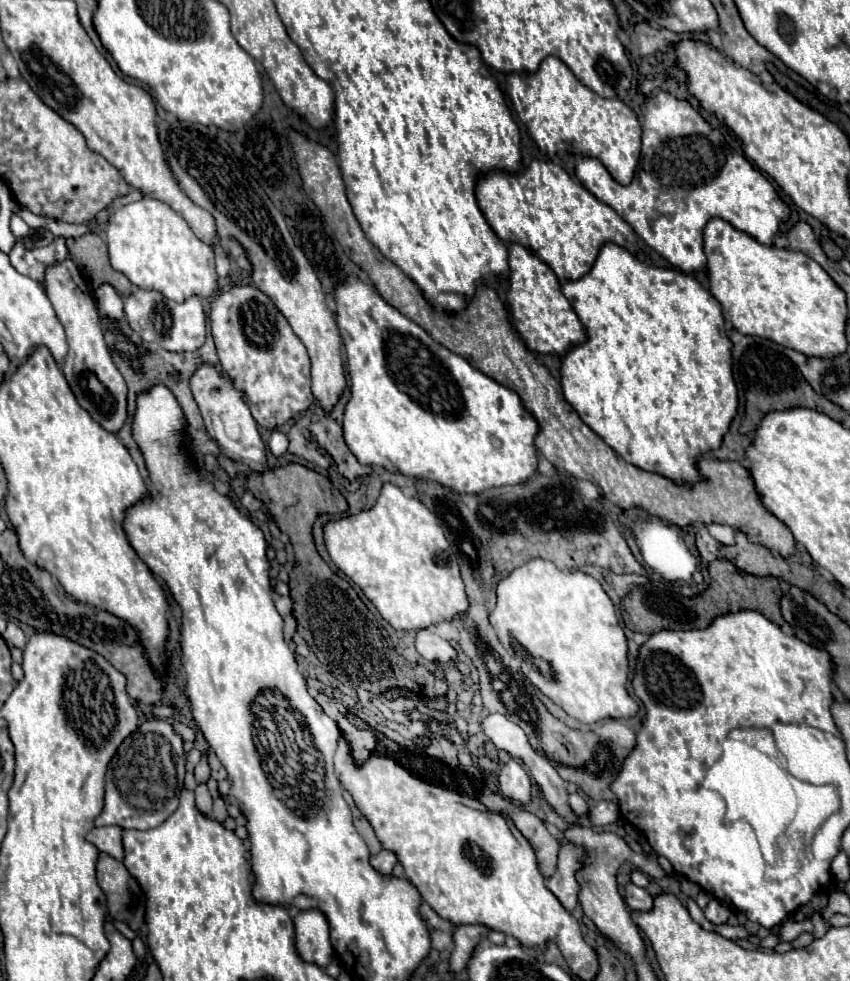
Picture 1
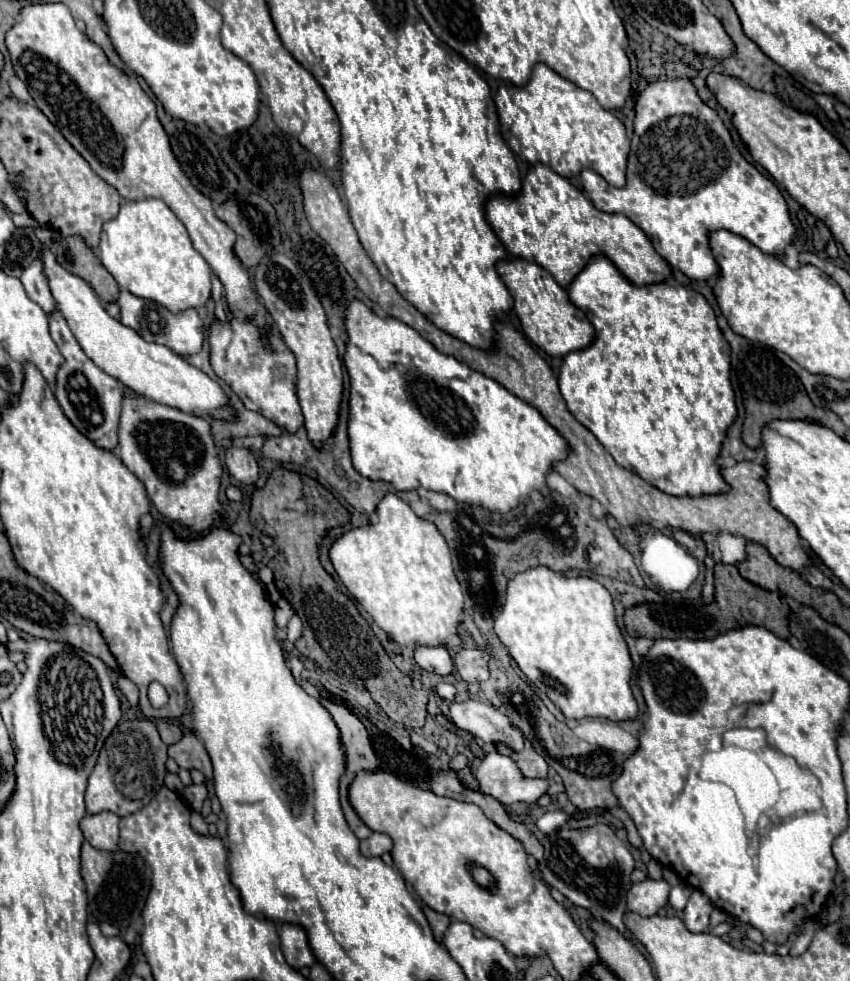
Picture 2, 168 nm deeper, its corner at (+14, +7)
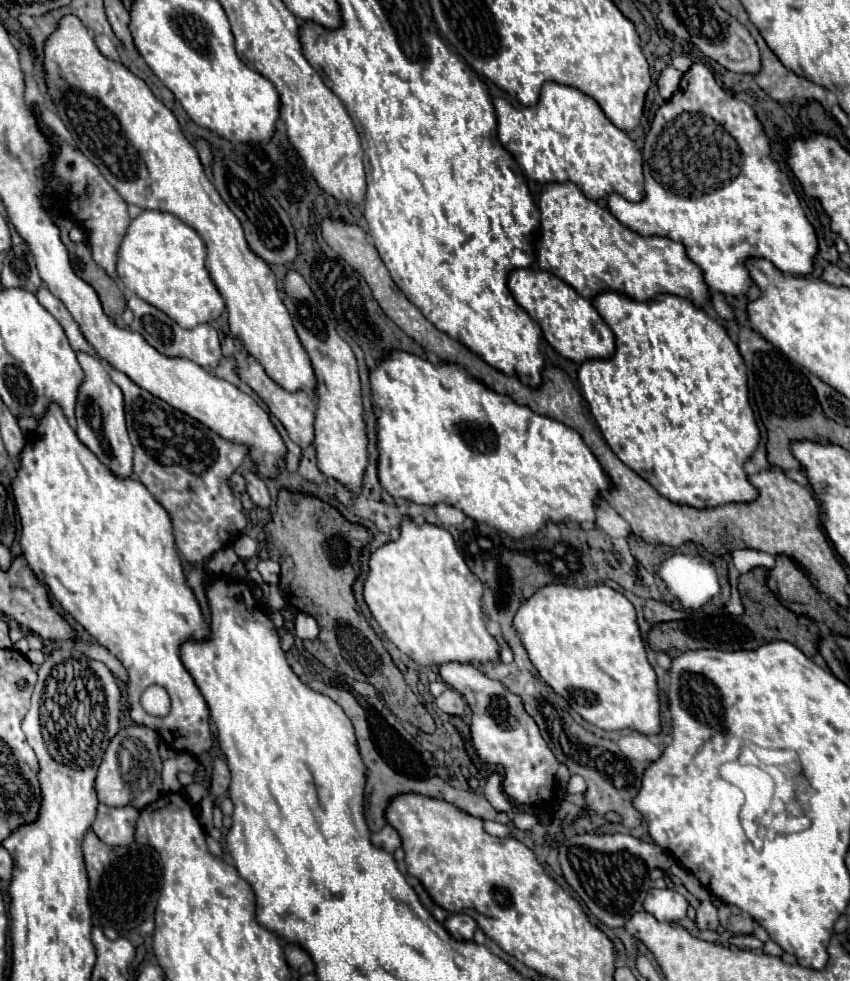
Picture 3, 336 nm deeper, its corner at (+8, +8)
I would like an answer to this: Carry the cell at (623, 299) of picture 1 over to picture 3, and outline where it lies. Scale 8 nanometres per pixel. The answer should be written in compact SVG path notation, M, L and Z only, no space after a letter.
M610 291L598 295L592 305L614 331L616 353L610 359L584 361L578 379L596 423L618 459L678 505L708 509L754 501L758 489L748 481L744 463L760 443L760 429L748 403L744 359L724 327L676 295L658 295L638 303Z

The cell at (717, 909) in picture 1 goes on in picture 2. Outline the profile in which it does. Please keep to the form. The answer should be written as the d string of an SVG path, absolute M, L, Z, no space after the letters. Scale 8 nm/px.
M694 890L684 908L684 924L690 932L706 932L712 910L714 904L710 902L710 898L706 898L706 894L702 894L700 890Z

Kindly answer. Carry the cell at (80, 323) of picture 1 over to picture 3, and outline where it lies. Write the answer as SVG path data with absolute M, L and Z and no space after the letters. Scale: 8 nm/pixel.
M82 351L76 353L78 361L86 373L84 383L78 393L76 403L76 421L78 421L78 439L120 479L132 477L132 443L124 423L124 399L118 385L110 381L106 367Z

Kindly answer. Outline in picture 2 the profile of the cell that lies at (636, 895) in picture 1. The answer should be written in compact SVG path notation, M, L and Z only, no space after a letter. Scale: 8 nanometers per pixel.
M646 878L642 882L636 882L626 896L628 910L640 916L652 916L668 902L668 892L670 884L666 880Z

